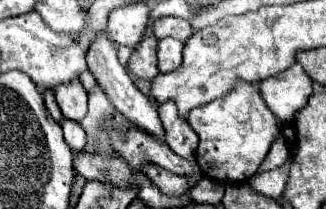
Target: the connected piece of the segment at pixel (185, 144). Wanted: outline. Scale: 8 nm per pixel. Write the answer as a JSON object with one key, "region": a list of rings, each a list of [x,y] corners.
{"region":[[[167,101],[163,105],[159,105],[159,117],[165,129],[165,143],[173,149],[173,153],[177,153],[183,159],[193,159],[195,157],[195,149],[199,143],[197,133],[189,127],[187,119],[181,119],[177,115],[177,107],[173,101]]]}

